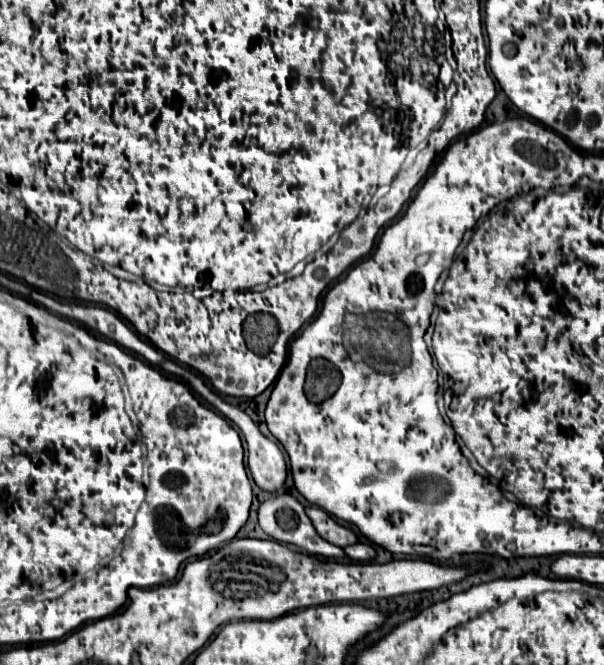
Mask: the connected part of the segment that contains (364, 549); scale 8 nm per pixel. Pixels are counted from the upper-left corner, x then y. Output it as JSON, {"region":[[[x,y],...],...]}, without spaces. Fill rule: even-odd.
{"region":[[[356,543],[356,545],[352,545],[352,547],[346,547],[344,551],[346,551],[346,555],[348,555],[350,559],[354,559],[354,561],[372,561],[372,559],[376,557],[374,547],[368,545],[368,543]]]}

